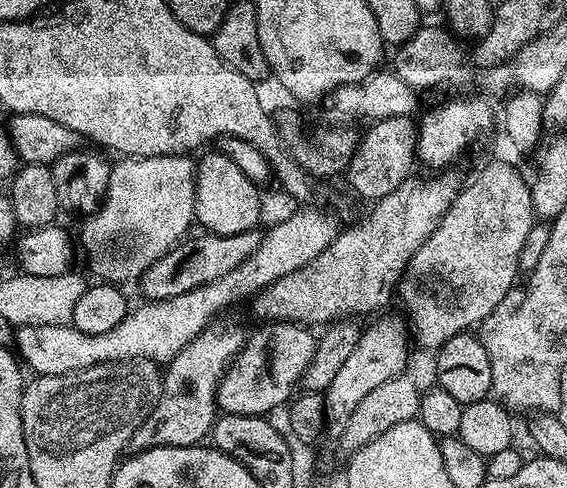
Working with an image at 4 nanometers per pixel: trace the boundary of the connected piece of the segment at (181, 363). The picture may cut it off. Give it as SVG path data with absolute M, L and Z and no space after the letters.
M216 320L191 343L185 344L166 367L165 385L158 391L157 401L147 411L143 423L133 432L130 449L138 452L154 446L200 445L210 435L217 417L215 388L233 359L239 355L244 341L245 333L241 327Z

